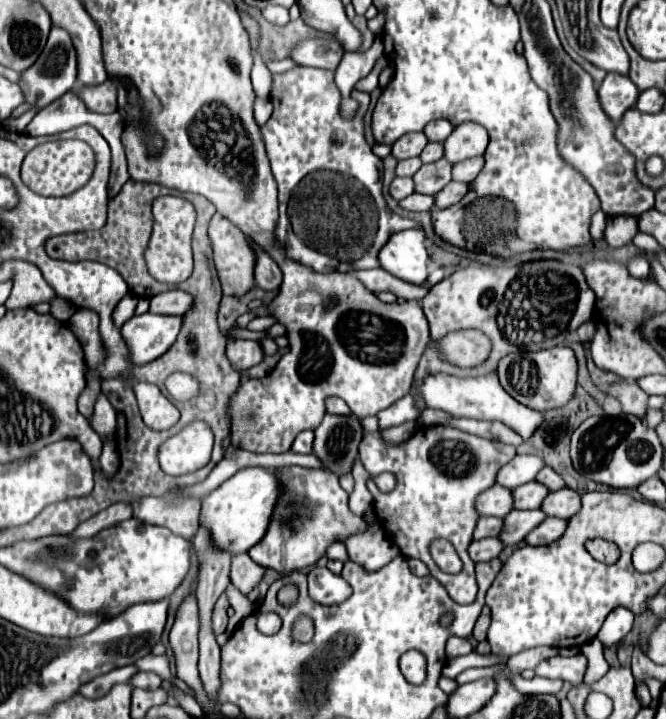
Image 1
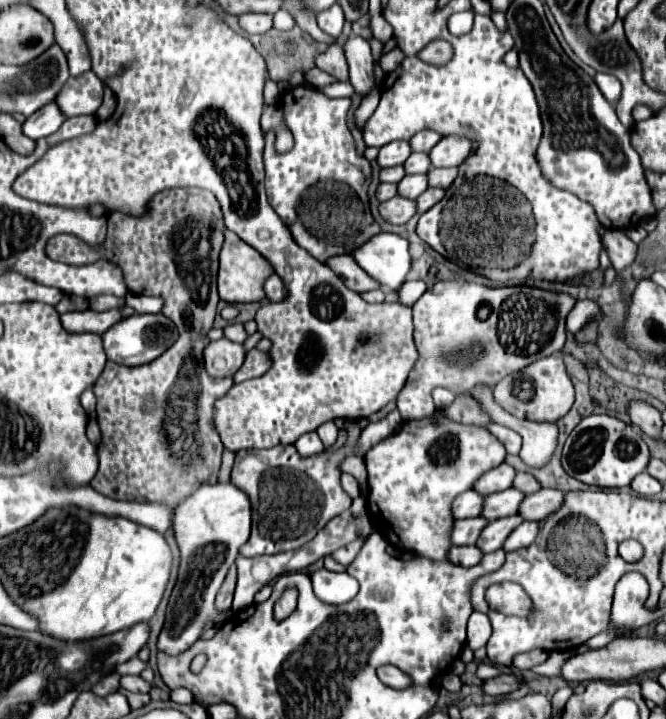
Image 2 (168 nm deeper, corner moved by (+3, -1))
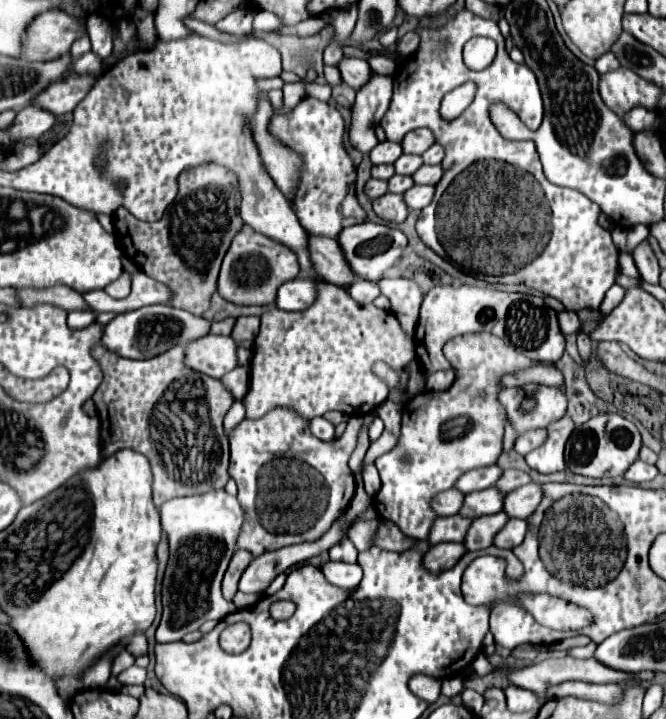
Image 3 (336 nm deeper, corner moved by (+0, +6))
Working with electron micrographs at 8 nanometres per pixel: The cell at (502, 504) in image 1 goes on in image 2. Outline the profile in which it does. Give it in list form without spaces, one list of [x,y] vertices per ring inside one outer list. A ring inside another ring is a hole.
[[[467,490],[453,500],[453,518],[473,518],[479,516],[483,508],[483,496],[475,490]]]

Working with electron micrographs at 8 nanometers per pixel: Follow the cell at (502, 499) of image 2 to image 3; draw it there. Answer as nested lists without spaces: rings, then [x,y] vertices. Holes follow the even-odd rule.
[[[490,487],[484,491],[474,491],[464,497],[464,507],[460,509],[460,515],[468,515],[472,519],[482,517],[482,515],[492,515],[504,509],[504,497],[498,487]]]

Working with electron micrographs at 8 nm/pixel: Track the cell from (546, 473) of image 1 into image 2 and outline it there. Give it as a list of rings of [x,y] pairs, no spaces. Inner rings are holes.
[[[519,472],[517,478],[513,480],[513,488],[521,490],[523,494],[531,494],[531,492],[539,490],[541,486],[539,486],[539,482],[537,482],[529,472]]]

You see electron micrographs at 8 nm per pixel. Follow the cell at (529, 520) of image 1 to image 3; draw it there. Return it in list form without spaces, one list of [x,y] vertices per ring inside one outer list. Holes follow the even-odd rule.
[[[504,511],[474,519],[472,521],[472,527],[468,531],[468,539],[464,539],[464,545],[470,551],[478,551],[478,549],[486,549],[486,547],[494,545],[496,533],[508,523],[508,519],[510,517]]]

